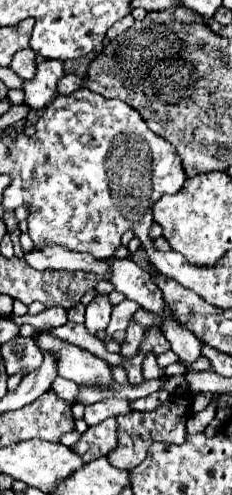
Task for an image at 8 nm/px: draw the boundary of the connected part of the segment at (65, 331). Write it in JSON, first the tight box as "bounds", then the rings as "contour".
{"bounds":[49,322,121,364],"contour":[[[67,322],[65,326],[59,326],[59,328],[51,328],[49,330],[51,334],[55,334],[57,338],[69,342],[69,344],[75,344],[83,350],[89,350],[91,354],[103,358],[107,364],[121,364],[121,356],[119,354],[111,354],[105,344],[95,338],[87,328],[85,324],[75,324],[75,322]]]}

